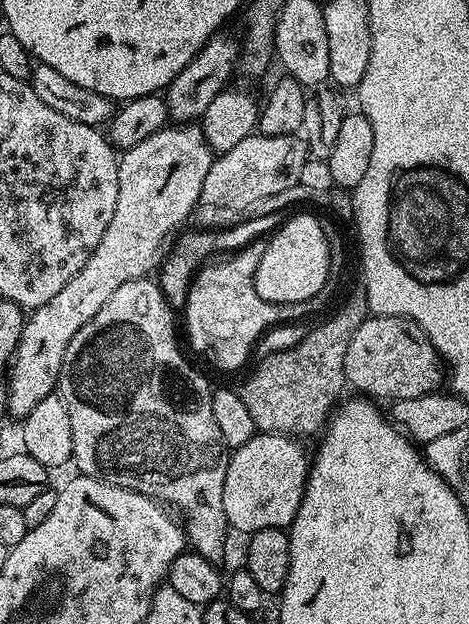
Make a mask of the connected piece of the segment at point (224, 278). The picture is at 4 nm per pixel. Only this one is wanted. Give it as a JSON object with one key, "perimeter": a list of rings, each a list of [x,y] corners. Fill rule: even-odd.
{"perimeter":[[[265,239],[253,240],[233,254],[207,263],[190,284],[184,309],[186,332],[190,335],[191,346],[208,363],[218,368],[240,367],[249,358],[254,343],[274,323],[302,320],[314,312],[314,300],[305,300],[299,304],[273,304],[264,302],[264,298],[256,294],[254,275],[256,266],[260,266],[260,258],[264,258],[265,249]]]}

